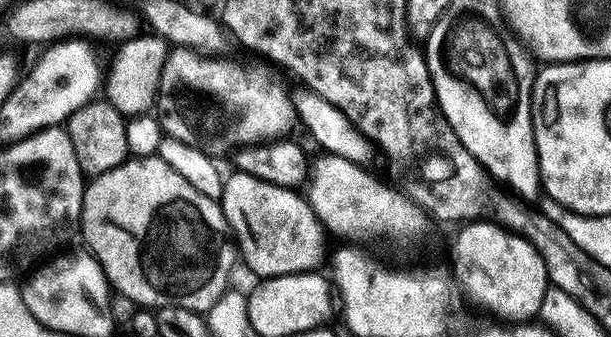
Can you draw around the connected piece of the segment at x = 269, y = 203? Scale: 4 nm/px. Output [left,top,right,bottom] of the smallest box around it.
[220,172,327,279]

